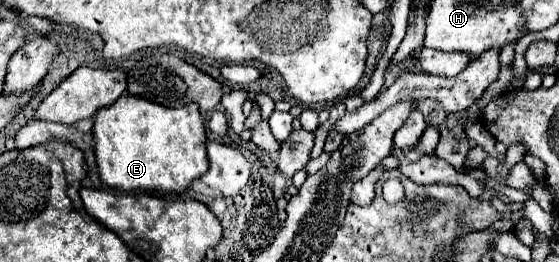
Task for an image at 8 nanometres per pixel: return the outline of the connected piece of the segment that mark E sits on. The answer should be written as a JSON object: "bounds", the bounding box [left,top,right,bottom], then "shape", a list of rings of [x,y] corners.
{"bounds":[93,93,209,195],"shape":[[[125,93],[113,105],[97,111],[93,135],[101,181],[119,191],[159,191],[179,195],[209,169],[205,125],[193,103],[169,109]]]}

